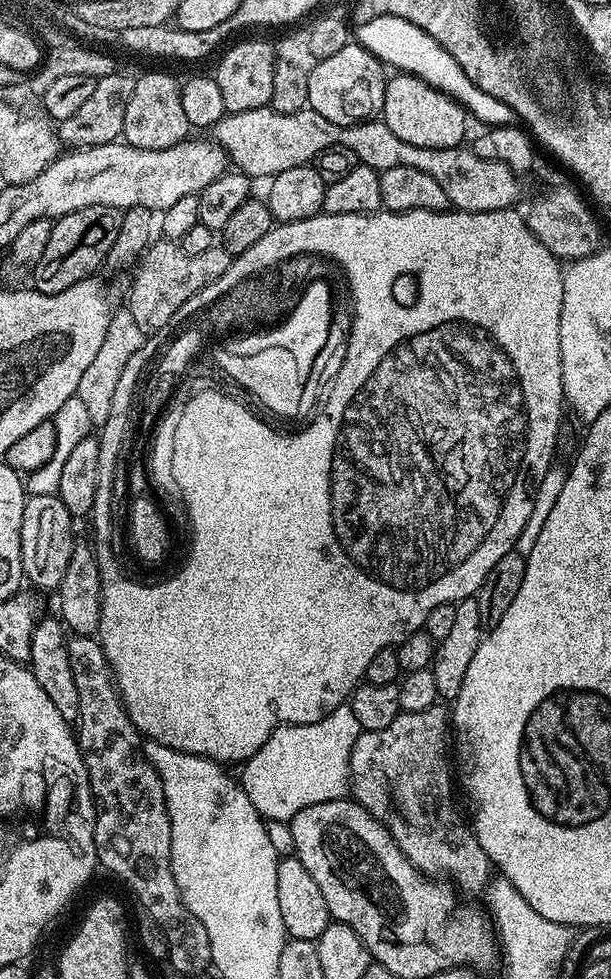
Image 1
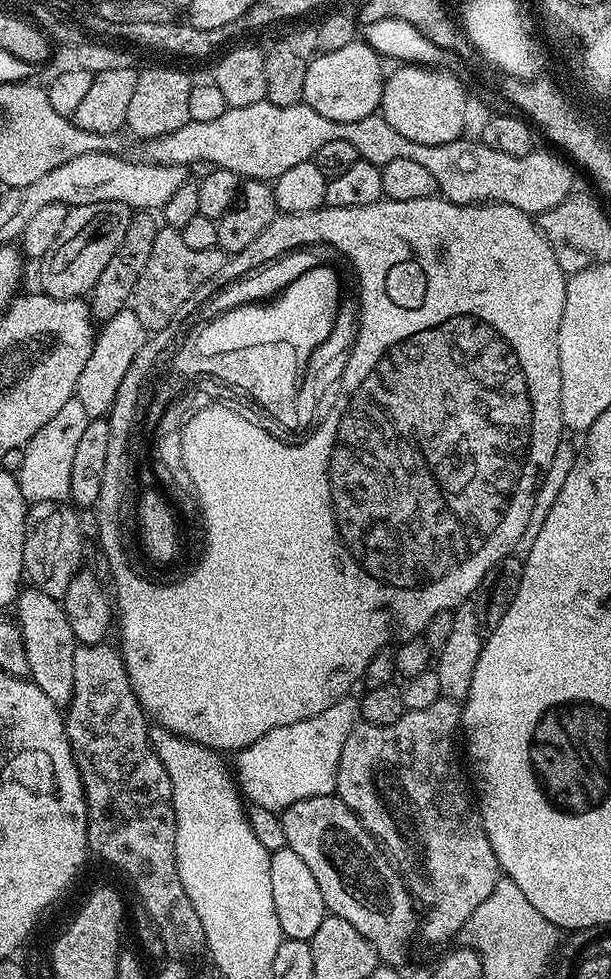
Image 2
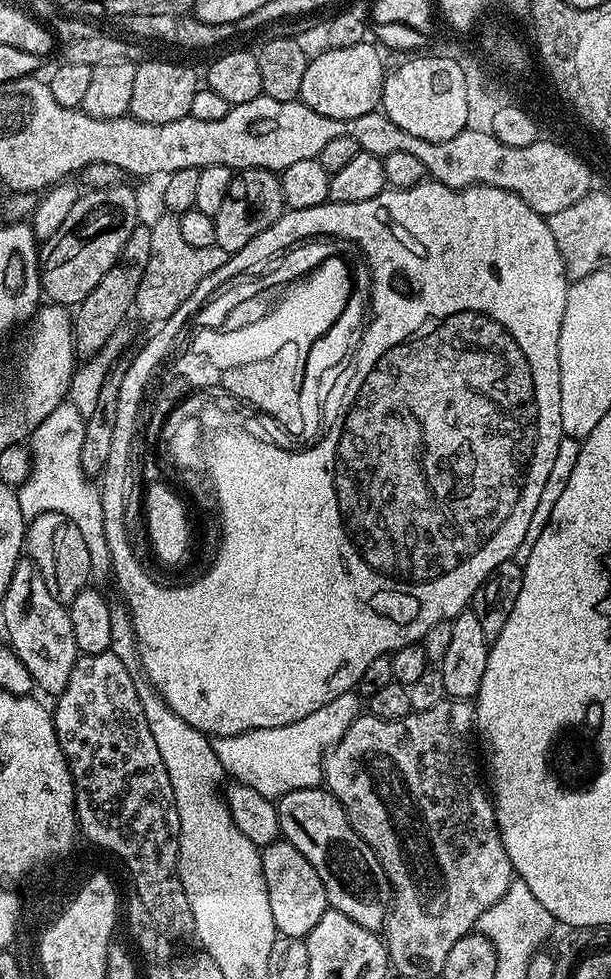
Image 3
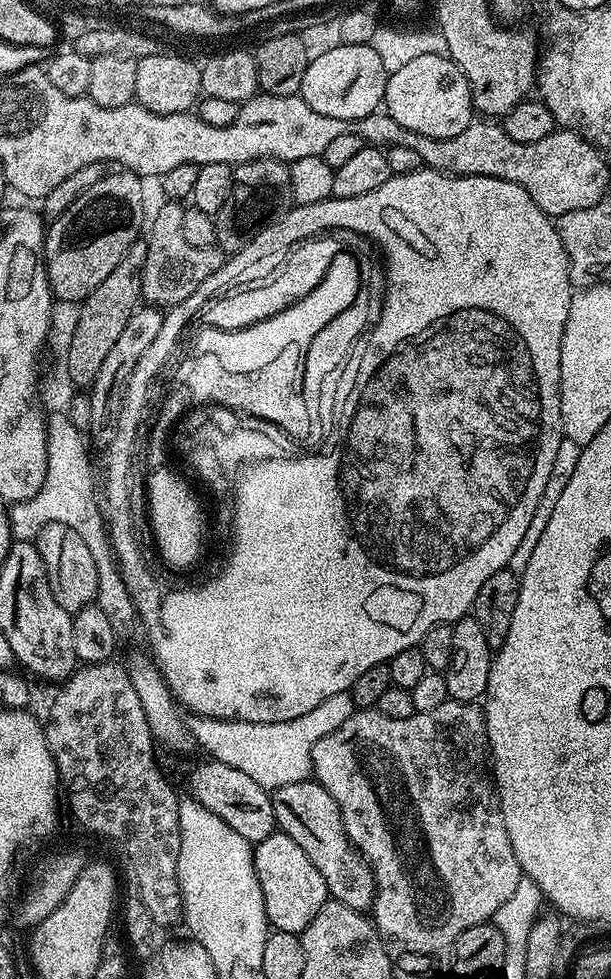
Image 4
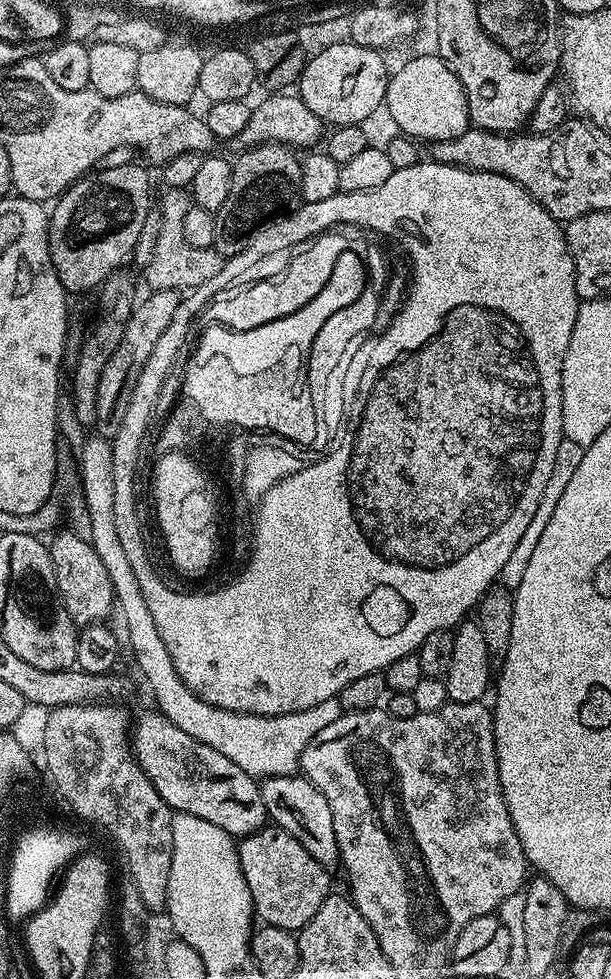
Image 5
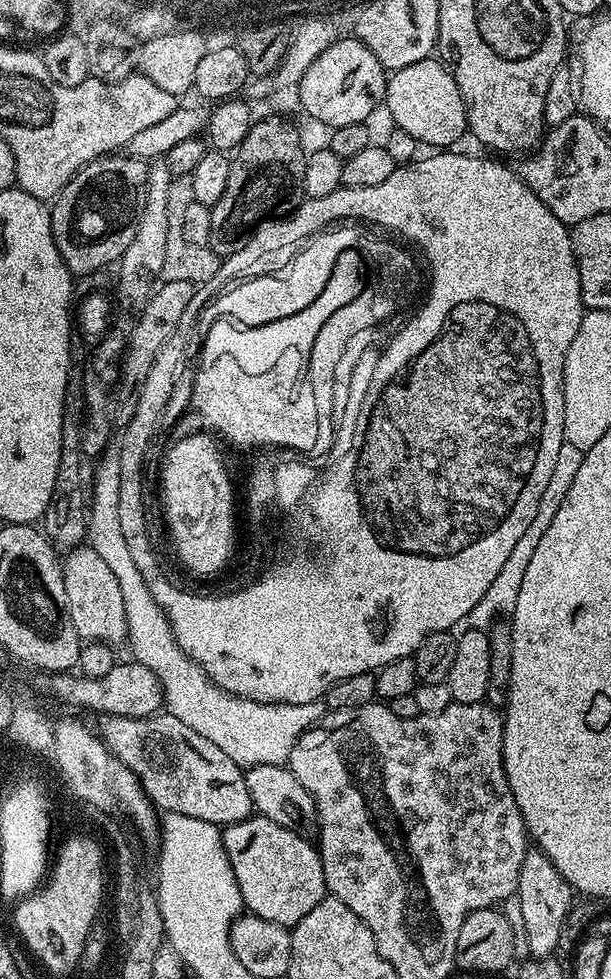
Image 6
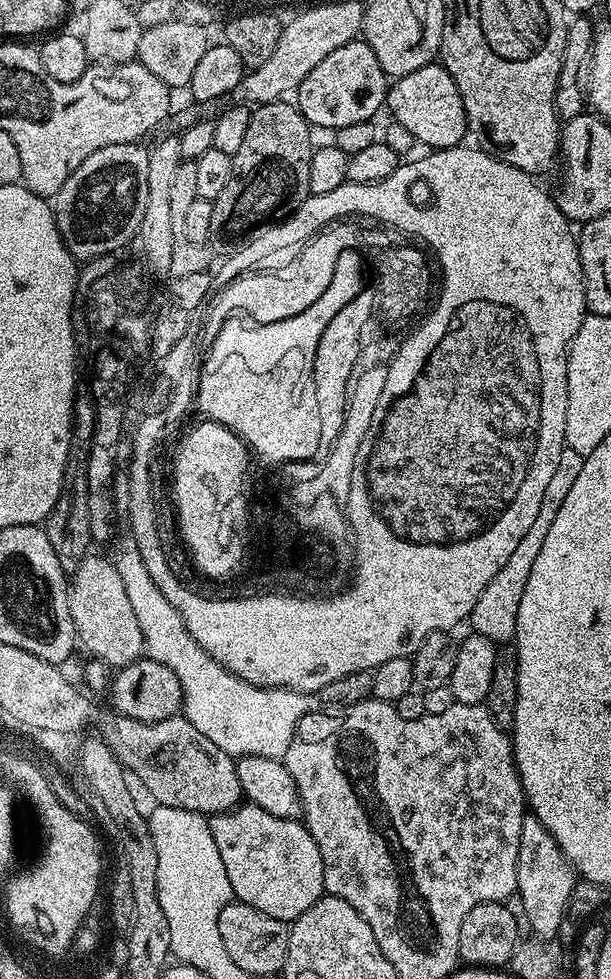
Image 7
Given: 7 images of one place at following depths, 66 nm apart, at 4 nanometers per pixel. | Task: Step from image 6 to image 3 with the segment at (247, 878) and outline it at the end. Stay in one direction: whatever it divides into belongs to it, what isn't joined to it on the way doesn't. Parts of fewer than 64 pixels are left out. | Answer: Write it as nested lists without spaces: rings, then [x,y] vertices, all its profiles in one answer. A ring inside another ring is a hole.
[[[283,838],[276,839],[264,848],[260,853],[260,861],[266,894],[270,898],[270,914],[274,914],[277,933],[290,938],[307,938],[310,930],[314,930],[318,918],[322,918],[322,914],[330,907],[322,878],[318,878],[314,866],[310,866],[310,862],[306,862],[306,858]]]

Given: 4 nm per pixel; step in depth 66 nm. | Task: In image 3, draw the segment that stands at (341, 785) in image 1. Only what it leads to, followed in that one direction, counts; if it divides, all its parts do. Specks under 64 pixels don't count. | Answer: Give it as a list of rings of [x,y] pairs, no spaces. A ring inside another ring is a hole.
[[[350,691],[338,694],[338,698],[314,710],[314,714],[286,726],[255,728],[237,736],[217,736],[212,745],[218,752],[218,762],[222,762],[225,773],[234,778],[235,783],[245,784],[269,798],[279,798],[290,790],[318,788],[324,784],[324,757],[328,755],[328,749],[344,737],[360,715],[361,697]]]

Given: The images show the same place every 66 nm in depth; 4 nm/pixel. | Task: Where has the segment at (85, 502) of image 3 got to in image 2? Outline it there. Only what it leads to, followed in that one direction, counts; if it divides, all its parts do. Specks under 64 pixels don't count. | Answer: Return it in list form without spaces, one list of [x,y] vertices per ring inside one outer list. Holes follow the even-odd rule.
[[[76,397],[67,400],[50,418],[37,434],[31,436],[22,450],[22,464],[16,472],[19,489],[25,503],[33,504],[38,501],[58,501],[63,503],[70,498],[71,460],[74,459],[75,447],[82,438],[86,426],[90,422],[86,409]]]

